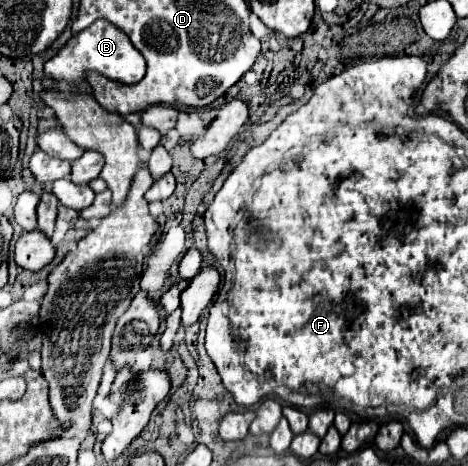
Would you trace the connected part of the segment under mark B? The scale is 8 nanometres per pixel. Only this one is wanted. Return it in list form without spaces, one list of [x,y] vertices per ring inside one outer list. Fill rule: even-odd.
[[[99,19],[77,37],[73,37],[63,51],[59,51],[51,61],[47,61],[45,71],[55,77],[57,81],[65,79],[69,85],[75,85],[79,79],[85,79],[85,69],[95,69],[109,79],[121,83],[137,83],[145,75],[145,59],[143,55],[131,45],[127,35],[110,22]]]

